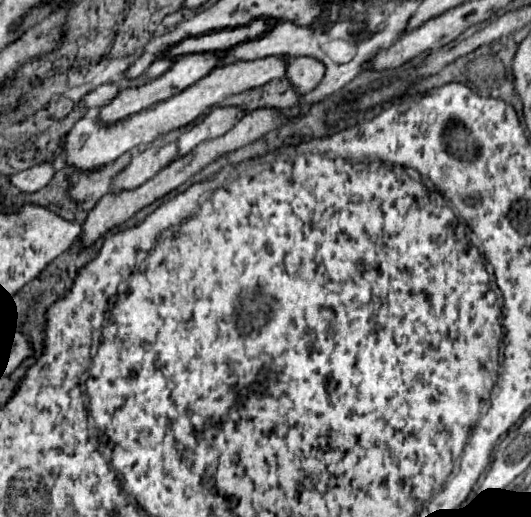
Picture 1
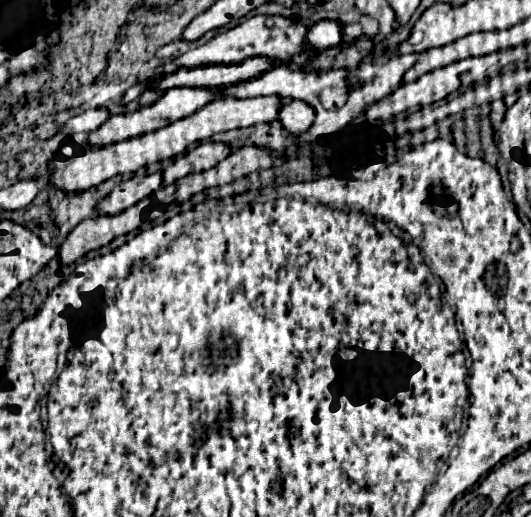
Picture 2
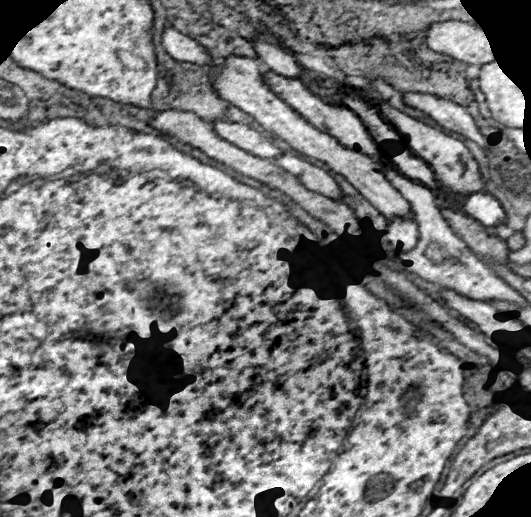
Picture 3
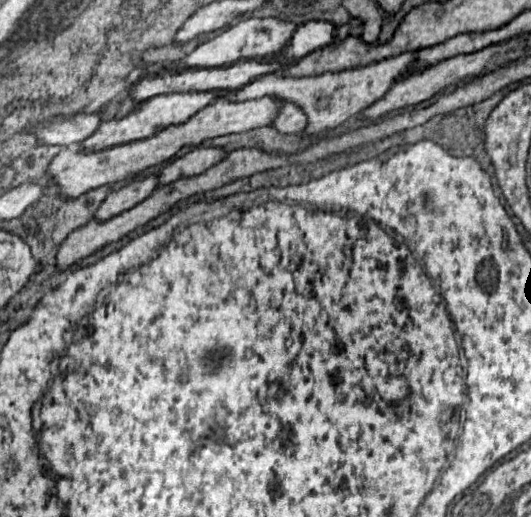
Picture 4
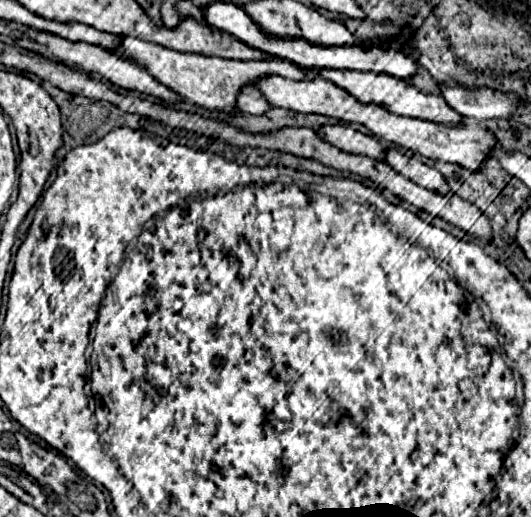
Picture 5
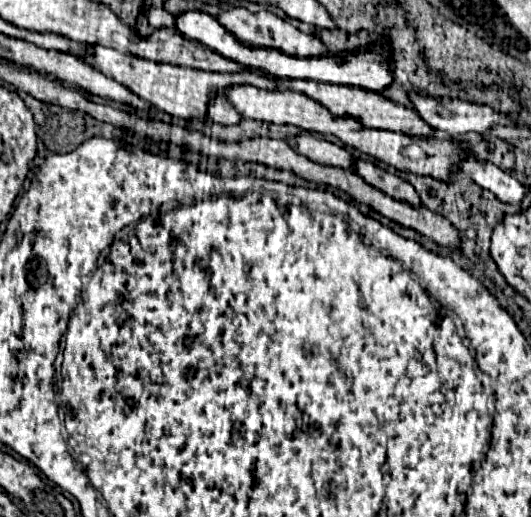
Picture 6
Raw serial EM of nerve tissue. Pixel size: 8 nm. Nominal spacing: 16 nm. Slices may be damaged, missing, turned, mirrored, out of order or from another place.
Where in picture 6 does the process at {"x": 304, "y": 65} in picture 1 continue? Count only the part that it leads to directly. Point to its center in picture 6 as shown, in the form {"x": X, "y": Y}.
{"x": 220, "y": 111}

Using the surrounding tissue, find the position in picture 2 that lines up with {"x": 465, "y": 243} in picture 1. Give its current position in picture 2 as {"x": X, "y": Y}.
{"x": 438, "y": 302}

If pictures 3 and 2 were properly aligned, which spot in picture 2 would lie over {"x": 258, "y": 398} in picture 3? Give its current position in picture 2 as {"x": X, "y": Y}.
{"x": 354, "y": 326}

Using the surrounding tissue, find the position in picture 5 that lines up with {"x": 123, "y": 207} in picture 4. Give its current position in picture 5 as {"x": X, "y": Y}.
{"x": 424, "y": 183}

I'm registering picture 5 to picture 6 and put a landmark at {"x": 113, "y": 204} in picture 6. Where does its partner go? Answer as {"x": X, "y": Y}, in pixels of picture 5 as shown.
{"x": 140, "y": 193}

